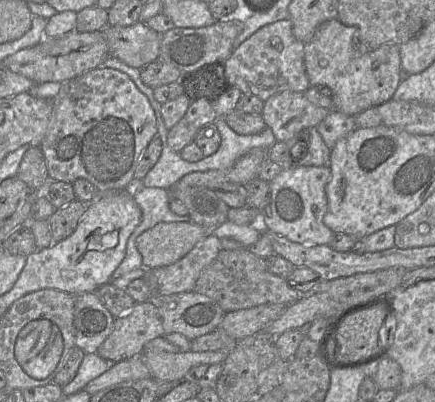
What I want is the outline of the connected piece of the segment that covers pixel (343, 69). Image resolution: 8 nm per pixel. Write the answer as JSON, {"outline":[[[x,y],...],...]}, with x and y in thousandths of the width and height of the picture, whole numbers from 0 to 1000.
{"outline":[[[777,47],[740,57],[720,97],[699,114],[699,162],[713,214],[749,211],[763,224],[768,274],[800,289],[892,254],[922,204],[920,112],[880,107],[869,119],[830,132],[818,119],[825,77]]]}

